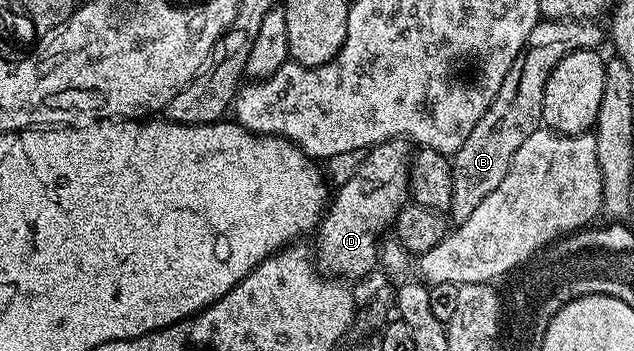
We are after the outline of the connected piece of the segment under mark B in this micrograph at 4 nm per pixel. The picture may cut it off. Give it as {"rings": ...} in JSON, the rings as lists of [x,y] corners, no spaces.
{"rings":[[[541,18],[534,30],[530,30],[530,38],[526,38],[518,58],[514,58],[514,66],[510,66],[502,82],[502,90],[498,90],[494,102],[490,102],[486,114],[478,118],[474,130],[470,130],[470,138],[466,138],[456,155],[451,157],[454,194],[450,216],[456,224],[466,222],[466,218],[470,218],[470,214],[474,214],[474,209],[482,203],[482,198],[498,190],[502,178],[506,178],[514,162],[514,154],[518,154],[518,146],[522,146],[522,142],[526,142],[526,138],[530,138],[530,134],[541,127],[546,82],[550,82],[554,66],[558,66],[566,54],[583,48],[596,50],[601,47],[599,44],[603,40],[605,43],[605,29],[603,32],[598,25],[596,20]]]}

